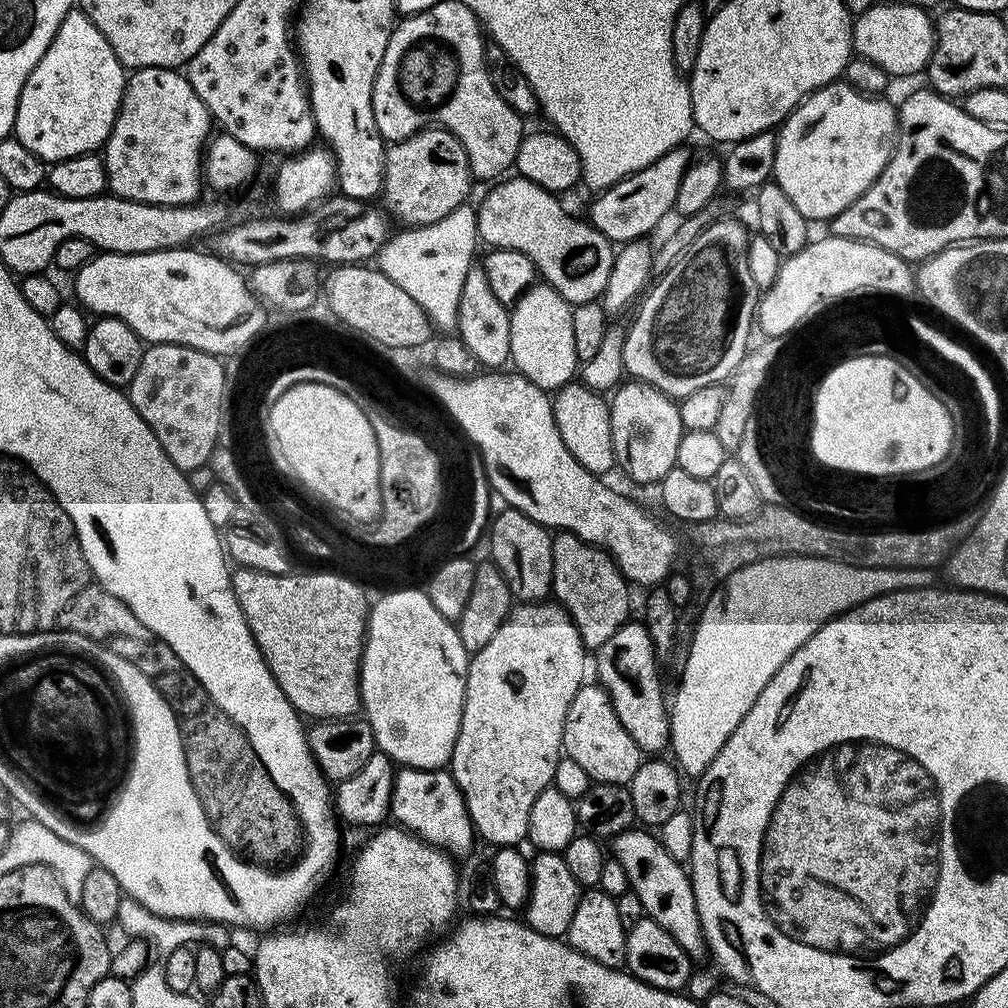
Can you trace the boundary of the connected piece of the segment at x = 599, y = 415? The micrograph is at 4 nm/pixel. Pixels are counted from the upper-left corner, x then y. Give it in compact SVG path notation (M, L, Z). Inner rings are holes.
M581 382L563 384L555 389L552 401L552 417L556 423L558 434L562 434L562 442L566 450L587 472L605 474L617 467L614 454L614 442L610 430L609 401L599 392L595 392Z

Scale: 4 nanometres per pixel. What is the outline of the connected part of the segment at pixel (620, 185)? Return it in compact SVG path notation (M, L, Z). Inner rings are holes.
M684 146L671 148L650 166L620 180L612 188L603 189L597 195L600 197L592 204L591 225L616 246L626 245L631 240L645 239L658 226L659 219L667 211L675 209L678 186L690 163L686 149Z

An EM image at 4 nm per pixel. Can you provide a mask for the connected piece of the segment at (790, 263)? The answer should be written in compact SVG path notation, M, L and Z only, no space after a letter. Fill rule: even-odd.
M825 234L821 240L813 239L800 252L781 263L775 283L763 293L759 303L759 327L764 327L765 337L787 337L788 332L803 329L807 320L815 316L817 319L826 305L832 302L832 296L843 295L843 292L861 286L908 292L912 287L909 279L912 271L913 265L909 261L882 246L871 244L869 240L851 240Z

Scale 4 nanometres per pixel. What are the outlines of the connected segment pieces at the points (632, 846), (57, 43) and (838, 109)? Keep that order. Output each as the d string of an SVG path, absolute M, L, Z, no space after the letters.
M633 826L628 831L620 832L611 837L610 852L620 863L622 870L626 870L628 887L631 895L634 894L640 899L640 908L644 911L641 913L647 919L658 922L658 926L662 926L662 930L666 930L670 934L670 938L674 938L674 942L678 942L678 946L682 946L682 950L686 950L686 954L691 956L693 961L700 962L700 959L705 959L704 931L702 930L702 922L698 918L698 906L692 889L692 877L686 871L685 865L676 860L670 854L670 850L666 850L666 846L662 846L659 835L652 833L651 836L650 833L643 832L639 826Z
M73 10L22 86L14 136L43 162L95 153L103 149L120 114L125 83L126 69L102 30L85 12Z
M833 82L827 84L824 88L818 89L817 92L811 92L810 95L784 119L783 124L779 125L778 135L776 137L776 161L773 162L771 175L774 177L775 184L785 192L787 198L790 198L794 206L796 206L809 221L824 220L824 222L828 222L831 221L832 217L842 214L842 210L846 210L858 197L866 194L866 190L878 179L882 174L882 170L887 166L888 159L892 156L892 150L895 148L898 139L898 108L895 103L891 104L890 101L884 99L886 98L881 98L879 95L868 95L865 92L860 92L847 82Z

